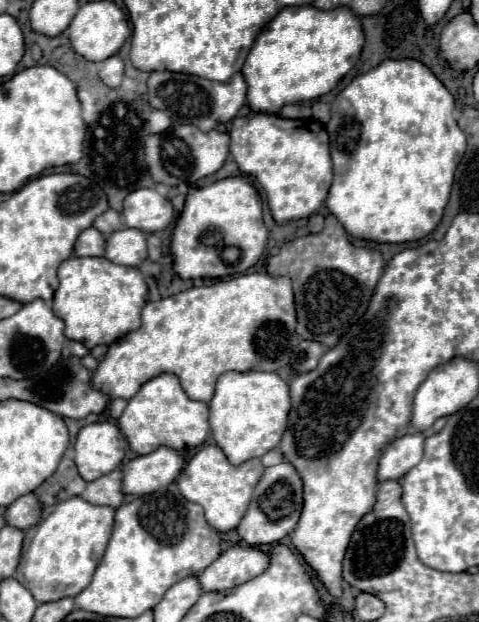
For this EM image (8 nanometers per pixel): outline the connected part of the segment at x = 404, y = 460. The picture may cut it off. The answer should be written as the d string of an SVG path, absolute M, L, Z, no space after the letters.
M406 433L392 441L380 459L378 467L378 481L388 481L388 479L400 479L408 469L420 463L424 455L424 439L426 433Z

